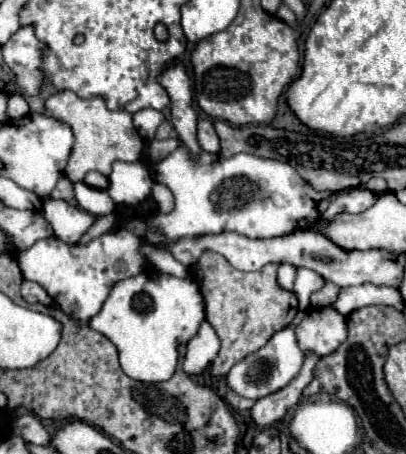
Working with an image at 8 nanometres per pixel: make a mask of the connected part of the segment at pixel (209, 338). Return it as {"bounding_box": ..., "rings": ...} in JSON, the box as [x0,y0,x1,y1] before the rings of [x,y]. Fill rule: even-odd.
{"bounding_box":[183,321,219,375],"rings":[[[203,321],[197,335],[191,337],[187,343],[187,355],[183,363],[185,373],[199,375],[201,371],[205,371],[207,365],[217,357],[217,349],[219,349],[217,333],[207,321]]]}

